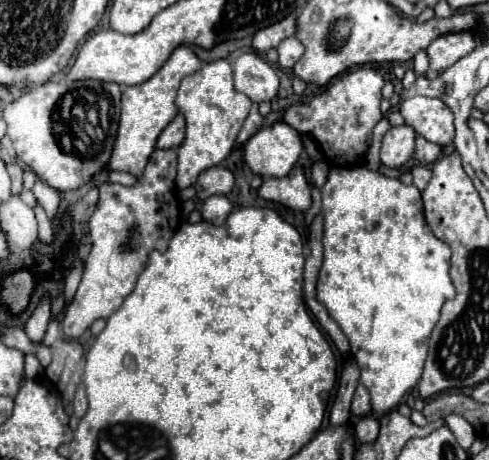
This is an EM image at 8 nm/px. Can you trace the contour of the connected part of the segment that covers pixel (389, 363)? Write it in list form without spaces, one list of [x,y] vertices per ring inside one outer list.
[[[368,168],[330,170],[322,186],[322,216],[324,264],[318,276],[316,298],[348,336],[352,356],[360,368],[360,382],[368,388],[372,398],[372,410],[386,414],[418,384],[440,308],[456,294],[448,276],[450,246],[434,238],[430,226],[424,224],[422,196],[416,186],[406,186],[398,178],[388,178]]]

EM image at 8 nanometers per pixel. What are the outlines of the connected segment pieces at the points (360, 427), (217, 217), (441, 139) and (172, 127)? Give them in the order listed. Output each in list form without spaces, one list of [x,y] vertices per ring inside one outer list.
[[[364,416],[364,418],[356,420],[354,430],[356,430],[358,442],[362,442],[362,444],[364,444],[364,442],[374,442],[374,440],[378,438],[380,424],[378,424],[378,420],[372,418],[372,416]]]
[[[210,196],[202,206],[202,218],[216,226],[222,226],[222,222],[226,222],[230,212],[232,212],[232,204],[228,202],[226,196]]]
[[[410,96],[400,102],[400,114],[416,134],[426,140],[448,146],[454,140],[454,116],[452,110],[440,98]]]
[[[178,114],[158,136],[158,148],[178,148],[186,136],[186,124],[182,114]]]

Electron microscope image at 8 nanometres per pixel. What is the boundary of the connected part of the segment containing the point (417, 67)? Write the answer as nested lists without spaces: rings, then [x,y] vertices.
[[[425,50],[419,51],[414,57],[414,70],[418,75],[425,74],[429,69],[429,58]]]

